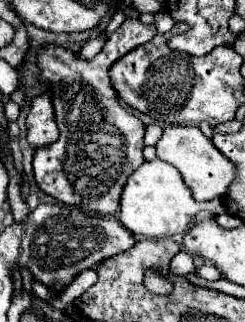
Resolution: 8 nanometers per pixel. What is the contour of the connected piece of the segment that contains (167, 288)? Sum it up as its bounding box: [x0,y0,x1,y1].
[144,269,173,295]

